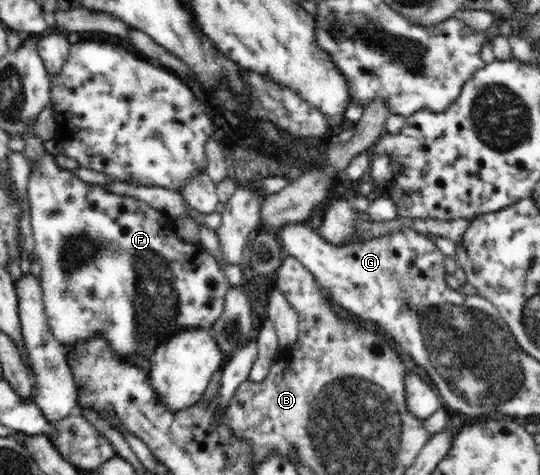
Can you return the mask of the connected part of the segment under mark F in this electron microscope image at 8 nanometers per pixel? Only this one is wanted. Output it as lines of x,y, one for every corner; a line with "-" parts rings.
45,151
45,154
31,164
30,178
27,186
27,195
30,205
31,226
35,245
36,257
40,258
42,264
42,275
40,283
43,289
43,302
45,313
47,313
47,323
51,327
51,333
64,348
70,349
75,345
80,345
88,341
89,337
103,335
115,355
123,357
125,362
131,357
149,357
154,353
154,348
160,340
171,336
172,332
179,329
190,329
191,327
211,330
214,322
220,317
224,309
225,295
230,287
225,273
221,270
215,257
202,246
201,242
189,243
177,236
175,219
171,218
161,210
157,210
142,200
123,194
113,194
108,190
103,190
101,185
89,184
73,175
70,170
63,169
55,162
53,154

